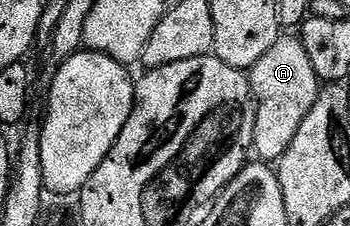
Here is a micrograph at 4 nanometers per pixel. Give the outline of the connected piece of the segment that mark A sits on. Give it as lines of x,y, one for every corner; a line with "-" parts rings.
279,36
276,44
272,44
272,48
268,48
268,52
264,52
264,56
260,56
260,60
256,60
256,64
250,67
248,77
254,93
254,103
258,105
253,153
261,161
274,164
284,156
284,152
288,152
288,144
292,144
296,132
300,132
304,116
312,112
320,80
316,76
316,68
312,68
312,60
308,60
308,52
304,52
301,37
298,36

